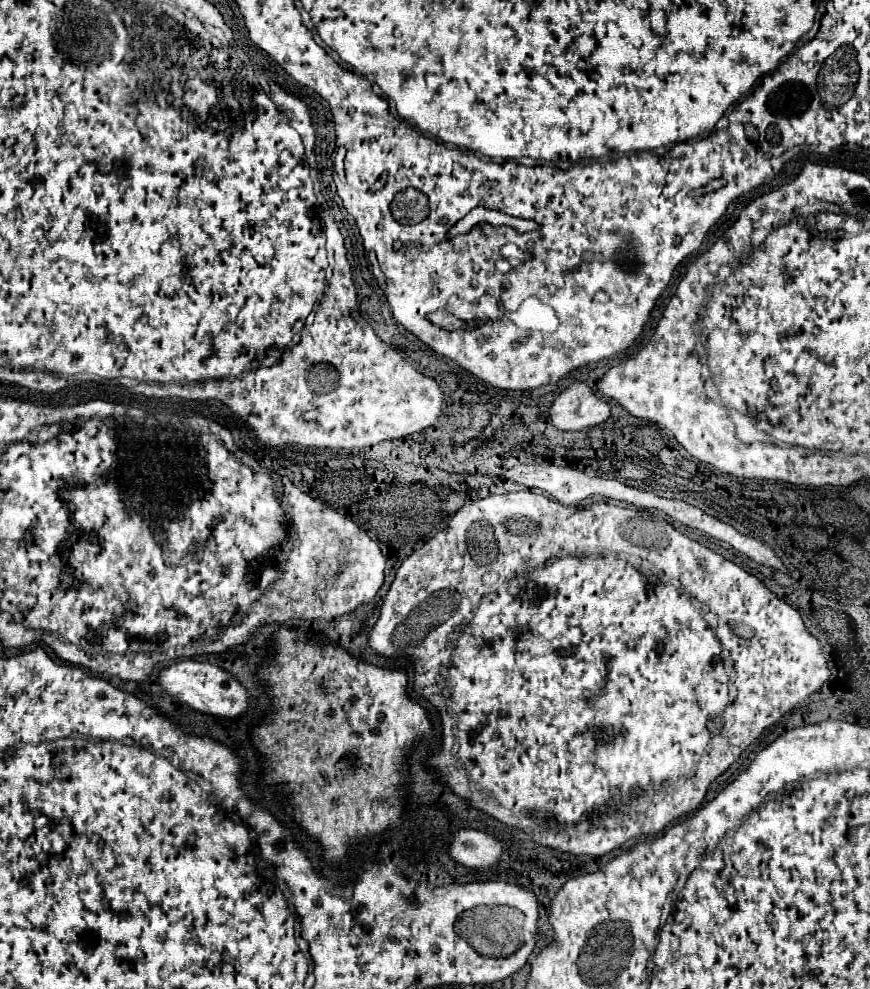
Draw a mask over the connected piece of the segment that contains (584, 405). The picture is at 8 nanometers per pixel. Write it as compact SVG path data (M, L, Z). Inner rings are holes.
M574 382L562 390L550 408L550 420L560 430L584 430L610 418L610 404L588 382Z

